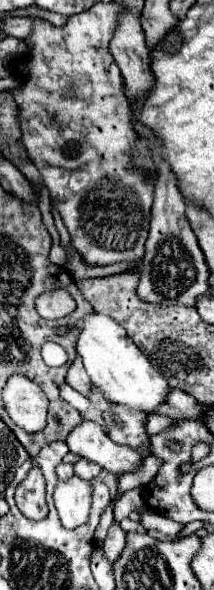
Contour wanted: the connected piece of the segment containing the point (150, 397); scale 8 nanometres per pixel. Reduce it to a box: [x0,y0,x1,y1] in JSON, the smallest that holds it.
[77,313,169,413]

